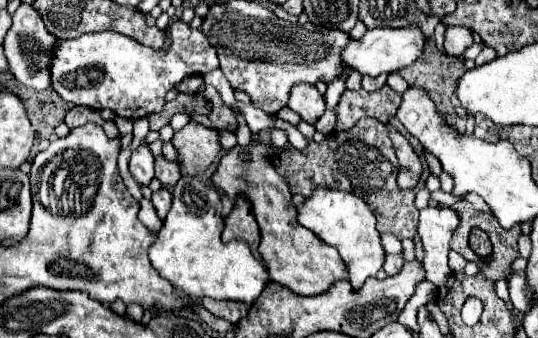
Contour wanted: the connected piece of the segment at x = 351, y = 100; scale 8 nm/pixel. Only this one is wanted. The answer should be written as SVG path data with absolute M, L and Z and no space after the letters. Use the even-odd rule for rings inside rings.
M389 85L381 87L375 93L365 89L349 91L345 89L341 101L337 103L337 125L335 131L351 129L361 117L375 117L375 119L389 119L397 113L401 105L401 95L395 93Z

